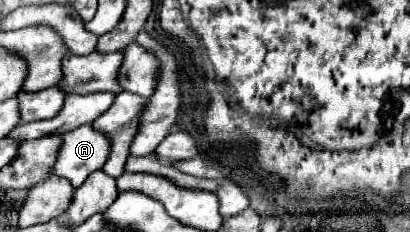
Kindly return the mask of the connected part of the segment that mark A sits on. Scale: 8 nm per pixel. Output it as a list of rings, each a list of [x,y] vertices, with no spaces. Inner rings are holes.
[[[90,123],[68,131],[62,135],[62,139],[64,143],[52,173],[66,177],[74,189],[78,189],[92,171],[104,167],[112,141],[106,133],[96,131]]]

